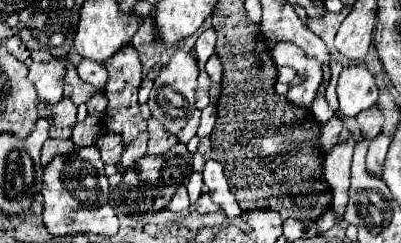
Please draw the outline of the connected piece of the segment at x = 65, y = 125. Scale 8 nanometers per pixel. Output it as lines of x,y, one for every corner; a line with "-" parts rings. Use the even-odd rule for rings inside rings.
63,97
57,105
47,105
45,101
37,101
37,111
39,117
51,119
55,125
49,131
51,139
71,139
71,131
75,127
75,117
77,117
77,105

